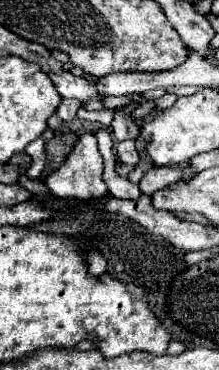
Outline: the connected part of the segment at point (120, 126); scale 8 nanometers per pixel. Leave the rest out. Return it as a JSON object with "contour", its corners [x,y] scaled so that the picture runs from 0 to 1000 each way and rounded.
{"contour":[[[534,292],[525,297],[525,319],[516,319],[516,335],[507,335],[507,346],[516,346],[516,368],[525,368],[525,378],[616,378],[626,368],[635,368],[635,346],[626,346],[626,335],[598,324],[598,314],[589,308],[571,308],[562,297],[580,297],[580,292]]]}

